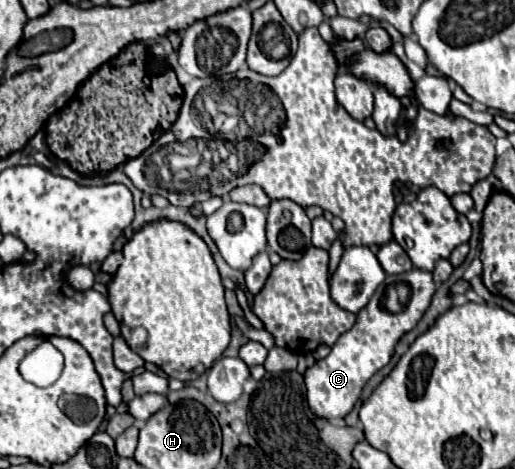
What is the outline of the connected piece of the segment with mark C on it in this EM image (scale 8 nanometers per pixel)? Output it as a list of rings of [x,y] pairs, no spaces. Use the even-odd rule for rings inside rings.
[[[415,267],[401,275],[387,275],[387,279],[375,291],[367,307],[357,313],[357,323],[353,325],[353,329],[343,333],[341,339],[337,339],[337,343],[331,347],[331,353],[325,359],[317,361],[305,373],[307,401],[311,411],[317,417],[343,419],[351,411],[351,407],[355,405],[355,401],[363,391],[363,385],[371,379],[373,373],[377,373],[381,367],[389,363],[399,337],[417,325],[417,321],[429,307],[433,293],[435,293],[435,283],[429,271],[421,271]],[[395,283],[409,287],[409,301],[397,313],[391,313],[389,309],[385,309],[385,293],[387,293],[387,287]]]

